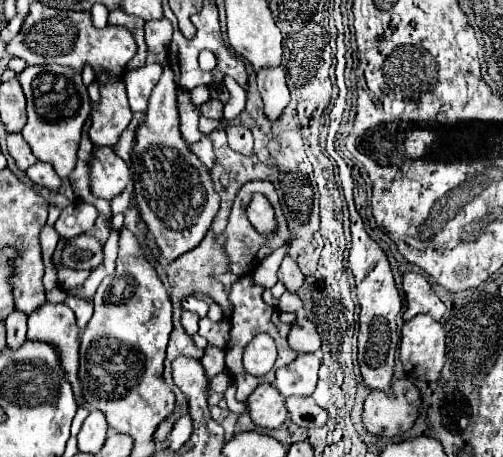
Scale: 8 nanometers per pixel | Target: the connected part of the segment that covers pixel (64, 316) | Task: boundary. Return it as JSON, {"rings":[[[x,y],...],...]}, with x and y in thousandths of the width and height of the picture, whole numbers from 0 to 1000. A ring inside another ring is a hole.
{"rings":[[[87,663],[83,672],[76,672],[76,681],[64,681],[56,694],[56,742],[127,755],[127,759],[111,759],[111,764],[119,768],[123,803],[127,803],[131,825],[143,838],[143,851],[151,864],[159,864],[159,834],[151,825],[151,812],[155,812],[155,724],[159,720],[151,716],[151,694],[147,694],[143,676],[131,672],[127,663]]]}

